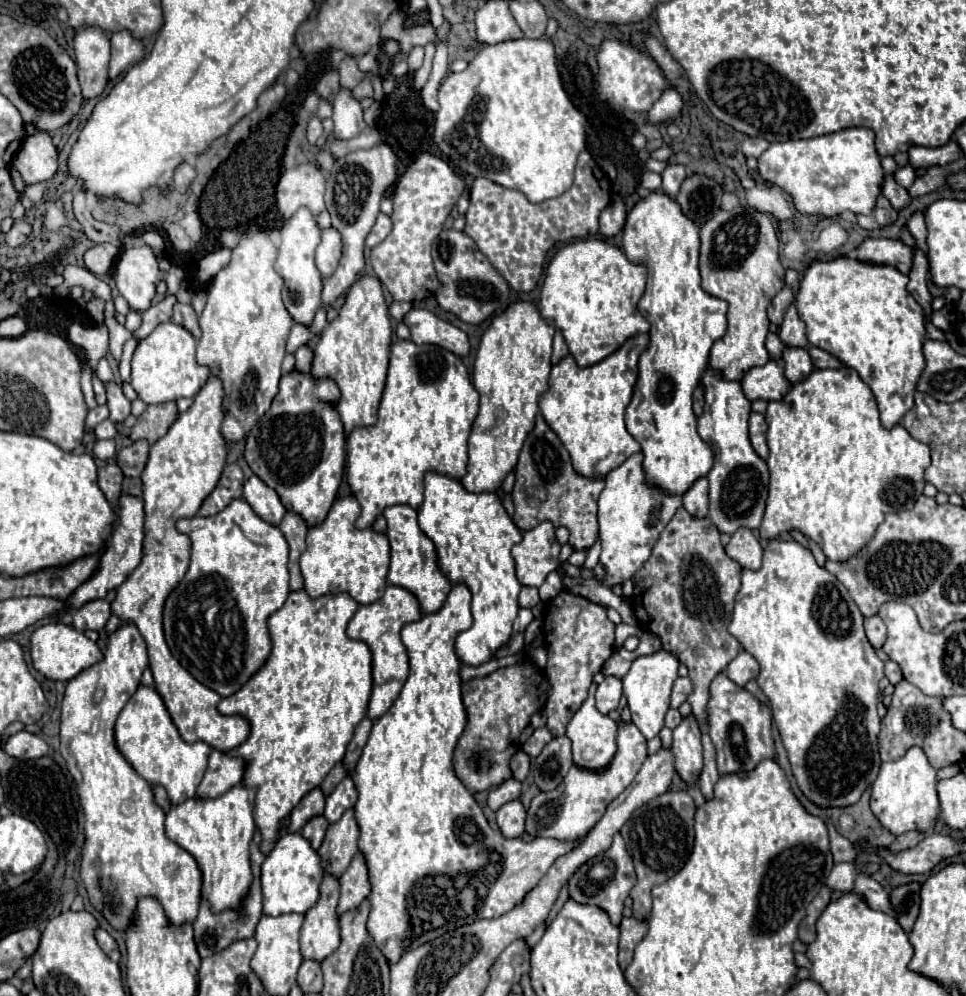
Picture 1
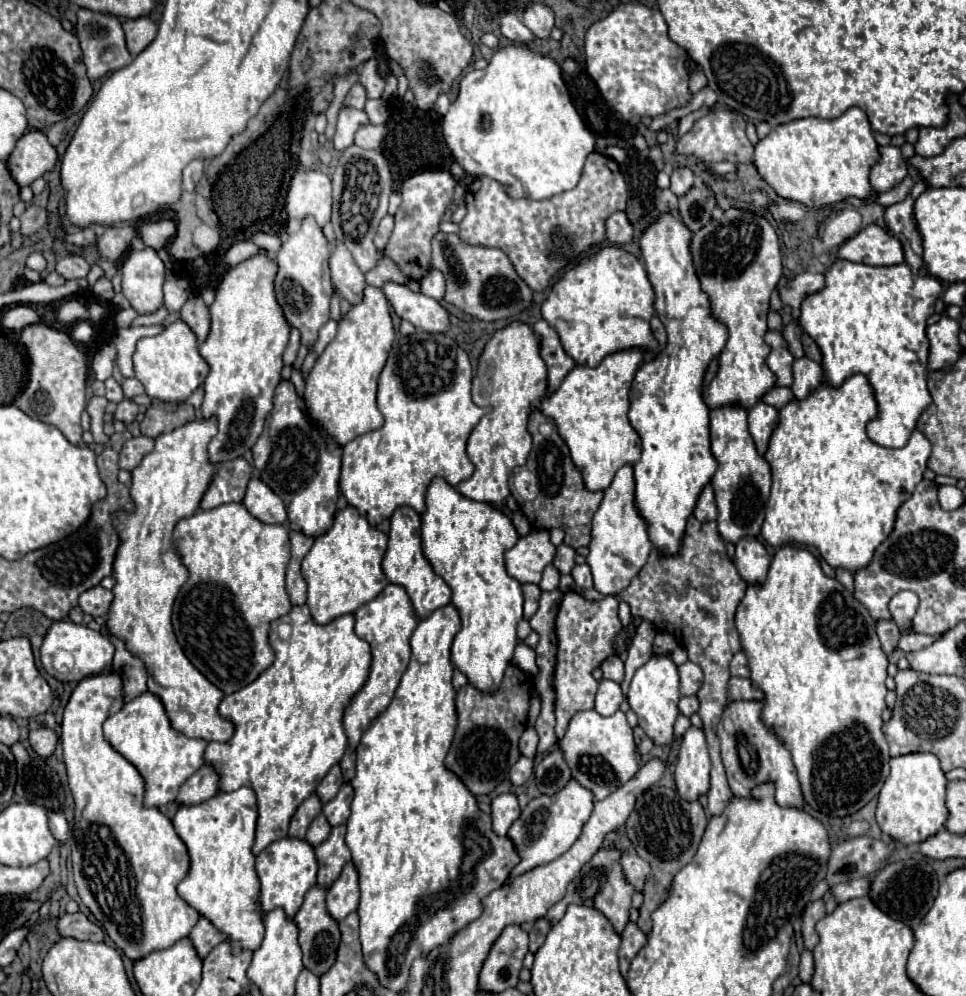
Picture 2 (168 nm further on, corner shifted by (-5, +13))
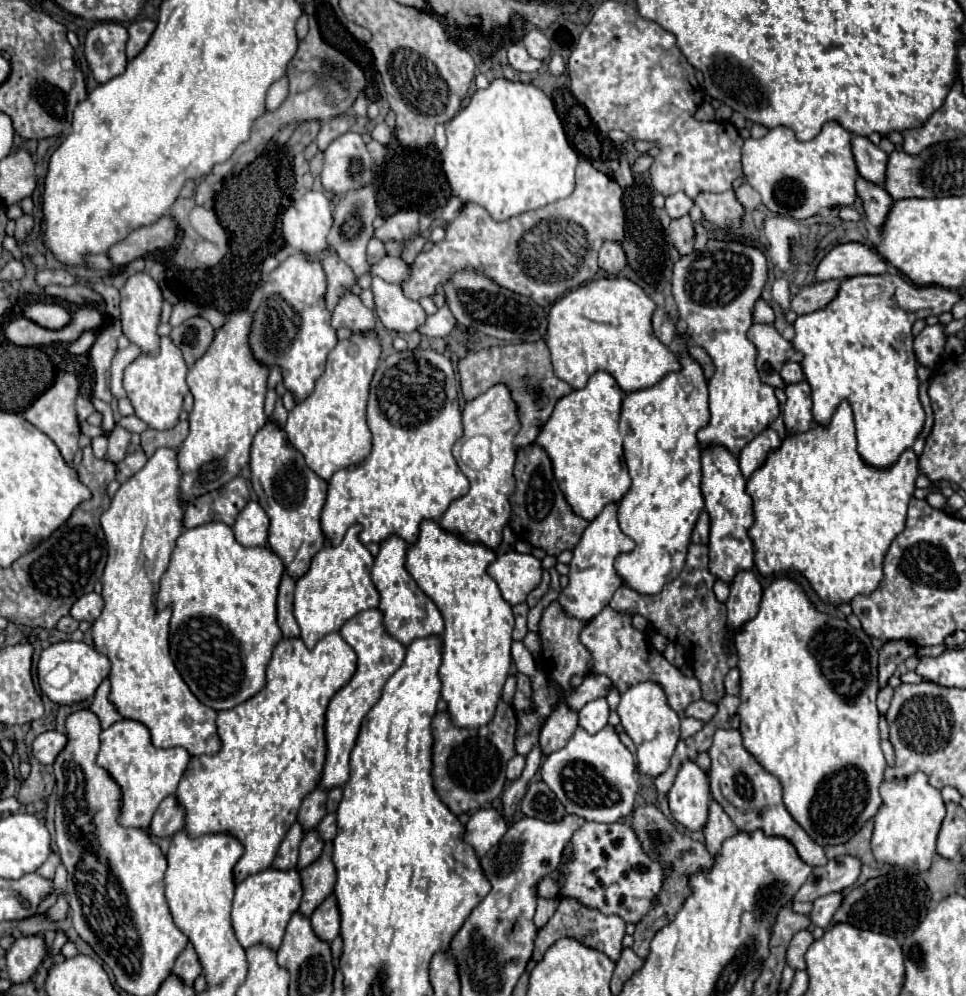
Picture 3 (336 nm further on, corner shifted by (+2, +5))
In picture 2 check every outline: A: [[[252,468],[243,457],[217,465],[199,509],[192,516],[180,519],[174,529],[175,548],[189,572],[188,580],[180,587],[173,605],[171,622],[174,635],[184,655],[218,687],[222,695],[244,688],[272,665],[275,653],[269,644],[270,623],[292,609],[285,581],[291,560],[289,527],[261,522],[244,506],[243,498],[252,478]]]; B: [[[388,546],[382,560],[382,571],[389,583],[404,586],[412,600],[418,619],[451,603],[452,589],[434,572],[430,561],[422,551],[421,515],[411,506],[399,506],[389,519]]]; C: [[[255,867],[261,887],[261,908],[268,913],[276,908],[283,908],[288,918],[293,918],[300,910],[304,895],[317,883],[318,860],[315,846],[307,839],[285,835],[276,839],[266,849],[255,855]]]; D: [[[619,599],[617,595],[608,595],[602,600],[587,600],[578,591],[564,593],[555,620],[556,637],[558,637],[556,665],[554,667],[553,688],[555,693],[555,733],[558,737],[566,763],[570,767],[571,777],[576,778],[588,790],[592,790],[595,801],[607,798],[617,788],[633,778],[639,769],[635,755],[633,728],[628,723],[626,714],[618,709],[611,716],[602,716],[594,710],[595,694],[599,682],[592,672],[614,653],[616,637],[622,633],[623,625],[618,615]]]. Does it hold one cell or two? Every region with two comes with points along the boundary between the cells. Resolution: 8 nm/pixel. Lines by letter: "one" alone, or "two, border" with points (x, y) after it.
A: two, border (242, 502), (232, 501), (209, 509), (199, 509)
B: one
C: one
D: two, border (593, 709), (581, 709), (578, 711), (569, 720), (565, 733), (559, 739)

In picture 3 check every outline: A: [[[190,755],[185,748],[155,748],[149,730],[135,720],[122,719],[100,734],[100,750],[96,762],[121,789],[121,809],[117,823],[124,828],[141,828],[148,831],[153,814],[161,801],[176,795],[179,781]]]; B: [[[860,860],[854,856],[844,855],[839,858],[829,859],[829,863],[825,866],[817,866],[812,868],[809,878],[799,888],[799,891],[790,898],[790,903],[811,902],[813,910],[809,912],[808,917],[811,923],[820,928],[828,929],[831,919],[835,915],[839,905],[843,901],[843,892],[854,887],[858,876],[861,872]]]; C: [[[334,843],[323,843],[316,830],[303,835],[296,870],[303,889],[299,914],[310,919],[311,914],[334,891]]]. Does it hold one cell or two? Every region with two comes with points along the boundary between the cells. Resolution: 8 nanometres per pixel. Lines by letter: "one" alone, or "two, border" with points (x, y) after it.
A: one
B: two, border (842, 893), (839, 891), (827, 893), (811, 902)
C: two, border (324, 843), (321, 853), (299, 871)

